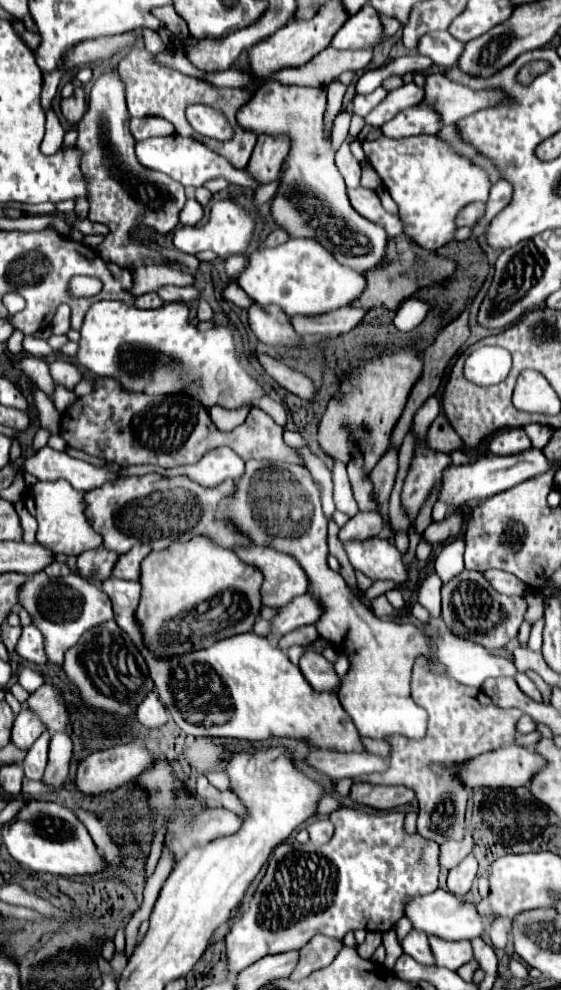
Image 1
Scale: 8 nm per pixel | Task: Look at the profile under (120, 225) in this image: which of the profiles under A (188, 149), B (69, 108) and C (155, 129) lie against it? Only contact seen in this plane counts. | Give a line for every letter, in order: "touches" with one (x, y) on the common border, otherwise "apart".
A: touches (157, 170)
B: touches (84, 114)
C: touches (131, 131)

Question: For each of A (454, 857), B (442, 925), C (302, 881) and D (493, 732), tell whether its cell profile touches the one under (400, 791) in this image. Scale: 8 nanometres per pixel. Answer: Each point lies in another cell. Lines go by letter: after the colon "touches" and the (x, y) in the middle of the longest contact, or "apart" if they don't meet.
A: apart
B: apart
C: touches (381, 810)
D: touches (392, 783)

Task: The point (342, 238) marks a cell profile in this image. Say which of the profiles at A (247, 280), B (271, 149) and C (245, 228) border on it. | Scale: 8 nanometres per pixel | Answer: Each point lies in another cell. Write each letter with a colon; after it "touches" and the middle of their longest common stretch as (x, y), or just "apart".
A: touches (329, 252)
B: touches (278, 134)
C: apart

